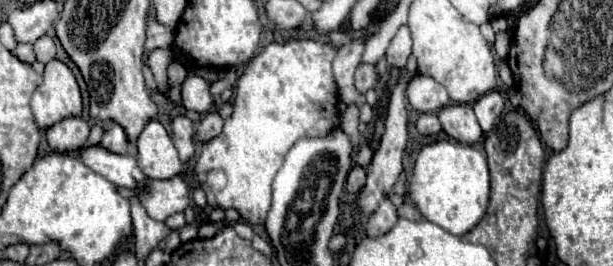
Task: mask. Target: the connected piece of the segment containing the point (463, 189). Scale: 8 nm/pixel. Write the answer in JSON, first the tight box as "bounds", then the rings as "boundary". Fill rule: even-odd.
{"bounds":[409,140,489,236],"boundary":[[[439,140],[423,146],[413,166],[409,196],[429,222],[457,236],[467,234],[479,224],[489,206],[489,168],[485,152],[457,140]]]}

